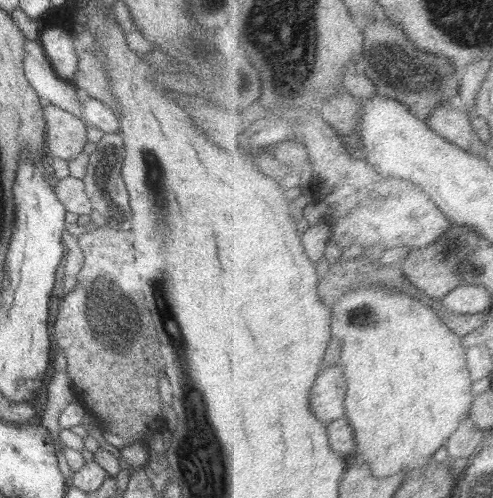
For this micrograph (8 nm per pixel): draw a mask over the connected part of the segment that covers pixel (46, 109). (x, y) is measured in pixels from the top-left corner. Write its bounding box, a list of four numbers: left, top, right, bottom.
[43,103,88,161]

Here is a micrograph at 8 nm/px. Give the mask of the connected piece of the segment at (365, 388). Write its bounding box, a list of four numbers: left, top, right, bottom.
[333,284,476,479]

